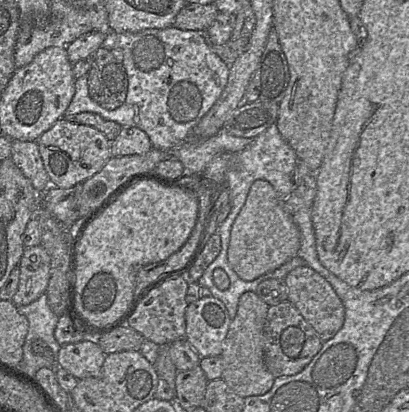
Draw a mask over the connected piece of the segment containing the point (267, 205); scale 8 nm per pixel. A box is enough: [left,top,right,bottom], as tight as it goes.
[227,180,300,281]

